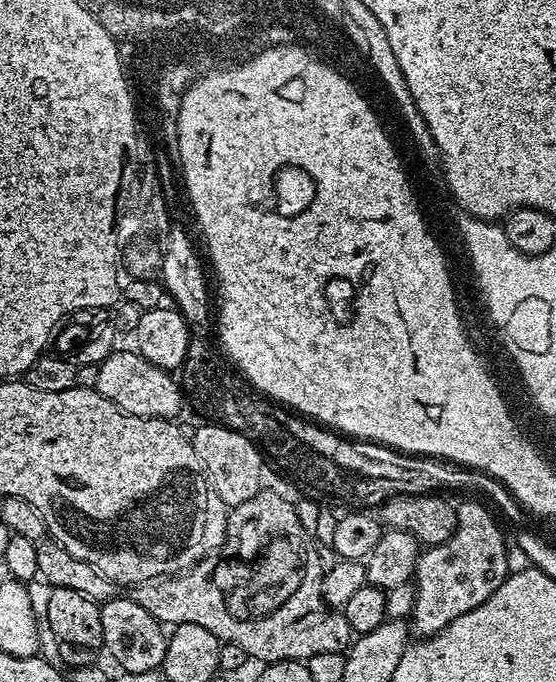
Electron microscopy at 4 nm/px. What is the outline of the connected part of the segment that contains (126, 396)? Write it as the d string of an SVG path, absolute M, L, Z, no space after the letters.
M113 350L101 362L95 390L128 416L143 416L154 420L172 420L180 412L182 391L177 377L171 371L161 370L147 364L135 350Z

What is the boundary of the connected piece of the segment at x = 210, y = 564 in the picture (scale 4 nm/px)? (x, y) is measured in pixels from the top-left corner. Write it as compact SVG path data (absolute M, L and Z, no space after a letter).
M261 490L257 496L250 498L246 502L235 505L228 513L228 535L224 537L223 544L218 549L218 554L209 554L203 560L192 565L185 572L177 572L174 576L161 576L159 580L147 580L141 584L131 585L130 598L138 602L141 613L153 616L156 620L161 620L167 626L177 624L193 624L203 626L205 630L210 630L225 644L242 646L246 654L254 659L262 659L267 665L276 664L280 660L298 660L307 662L314 654L330 654L331 652L347 653L352 646L354 633L350 622L346 622L343 611L333 610L325 603L323 596L323 580L326 571L326 564L320 561L320 552L316 549L316 544L312 541L313 533L302 526L302 522L296 513L295 503L284 496L279 496L276 492Z

